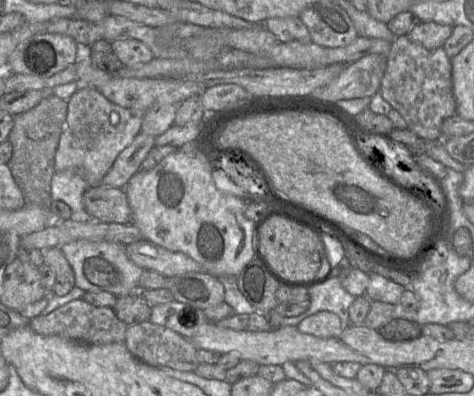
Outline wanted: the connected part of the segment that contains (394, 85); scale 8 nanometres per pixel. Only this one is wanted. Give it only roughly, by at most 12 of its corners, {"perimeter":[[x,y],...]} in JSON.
{"perimeter":[[398,36],[379,92],[424,140],[456,114],[443,48]]}

